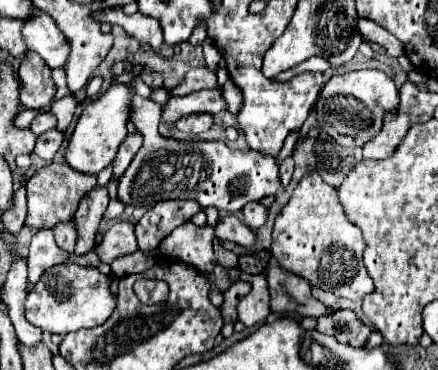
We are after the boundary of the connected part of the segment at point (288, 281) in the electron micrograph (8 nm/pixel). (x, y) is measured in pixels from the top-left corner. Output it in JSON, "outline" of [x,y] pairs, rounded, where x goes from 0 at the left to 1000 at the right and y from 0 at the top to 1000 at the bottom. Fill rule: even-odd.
{"outline":[[[628,705],[610,722],[605,749],[619,786],[619,841],[683,841],[696,857],[733,857],[760,846],[760,835],[742,830],[710,797],[705,759],[642,727]]]}

